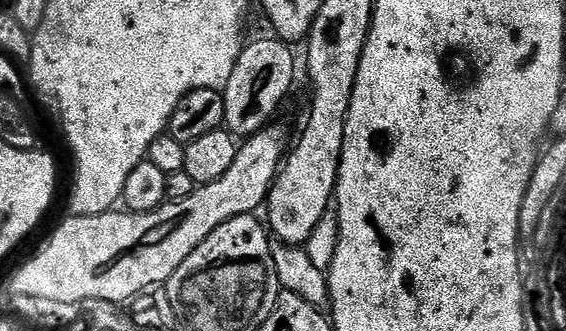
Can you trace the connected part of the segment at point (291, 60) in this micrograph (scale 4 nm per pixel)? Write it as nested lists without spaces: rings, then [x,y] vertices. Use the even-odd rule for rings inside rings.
[[[276,37],[270,39],[257,39],[242,47],[241,56],[235,65],[235,73],[231,73],[231,81],[223,89],[225,96],[225,122],[224,126],[232,131],[234,136],[248,137],[257,134],[265,127],[270,126],[273,114],[281,107],[281,102],[289,95],[293,87],[293,78],[299,71],[299,59],[293,56],[294,48],[285,40]]]

